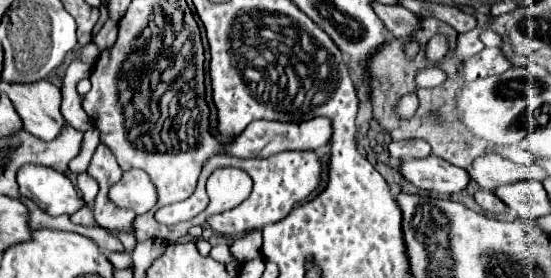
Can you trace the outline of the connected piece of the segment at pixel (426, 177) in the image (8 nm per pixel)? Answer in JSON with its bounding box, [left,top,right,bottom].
[399,157,469,193]

